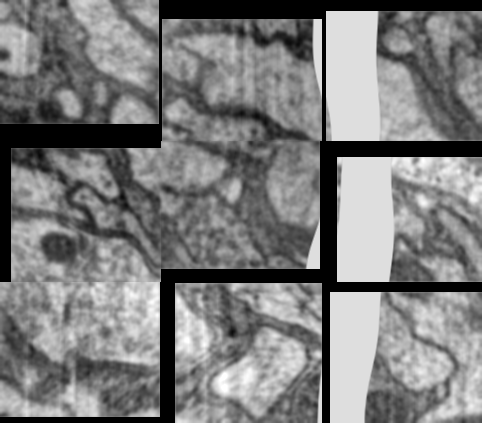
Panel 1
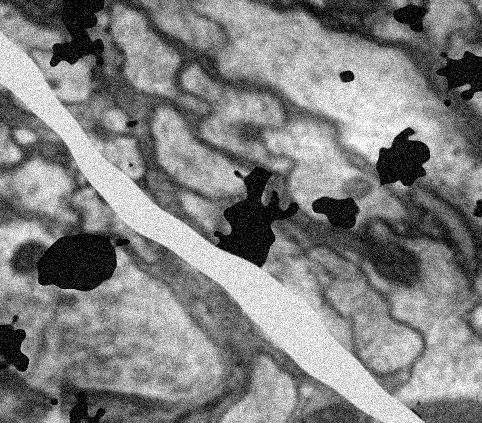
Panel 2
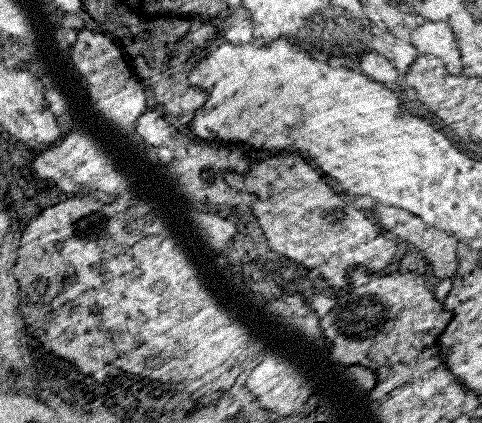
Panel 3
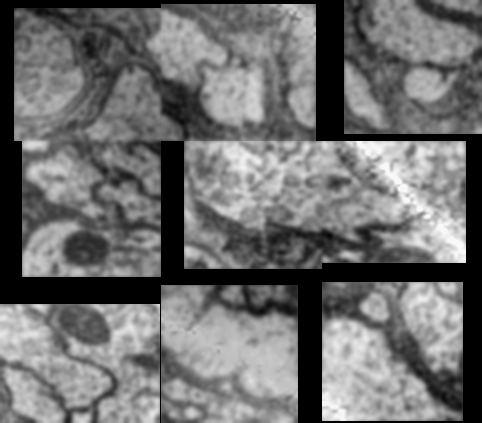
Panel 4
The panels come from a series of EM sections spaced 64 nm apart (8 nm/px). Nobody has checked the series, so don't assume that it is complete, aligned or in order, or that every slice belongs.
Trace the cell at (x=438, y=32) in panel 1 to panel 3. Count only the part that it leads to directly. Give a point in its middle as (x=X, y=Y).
(x=434, y=40)

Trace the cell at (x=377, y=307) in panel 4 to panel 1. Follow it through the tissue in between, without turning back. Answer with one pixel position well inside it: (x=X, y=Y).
(x=397, y=42)

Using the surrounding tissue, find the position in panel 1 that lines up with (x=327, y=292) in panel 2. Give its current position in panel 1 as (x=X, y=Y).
(x=304, y=304)

